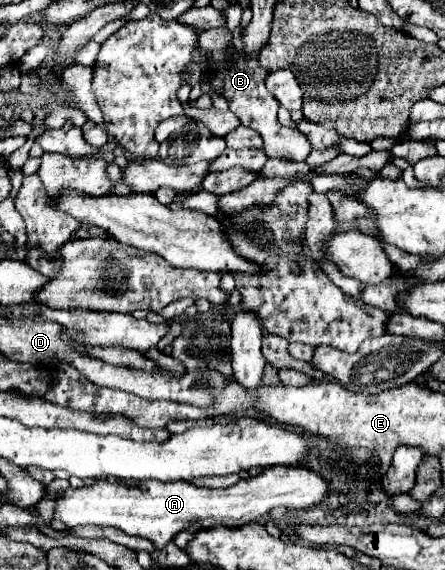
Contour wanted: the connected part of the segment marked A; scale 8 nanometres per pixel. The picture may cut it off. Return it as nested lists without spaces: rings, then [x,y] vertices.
[[[268,467],[260,475],[238,481],[228,489],[204,489],[190,485],[186,481],[176,483],[140,483],[138,487],[124,487],[120,483],[98,481],[90,487],[72,489],[68,487],[64,497],[56,501],[54,517],[66,527],[78,525],[98,525],[98,527],[118,527],[128,535],[138,535],[154,543],[156,549],[164,549],[170,539],[190,525],[198,523],[202,527],[214,525],[244,525],[250,521],[260,521],[274,507],[286,507],[288,511],[312,509],[326,501],[332,487],[326,479],[306,467]]]

